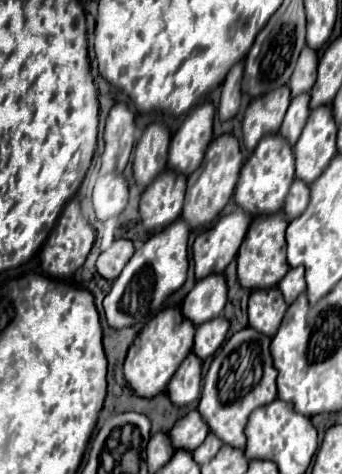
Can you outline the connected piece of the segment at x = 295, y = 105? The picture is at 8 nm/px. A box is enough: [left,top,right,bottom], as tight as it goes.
[279,94,309,146]

